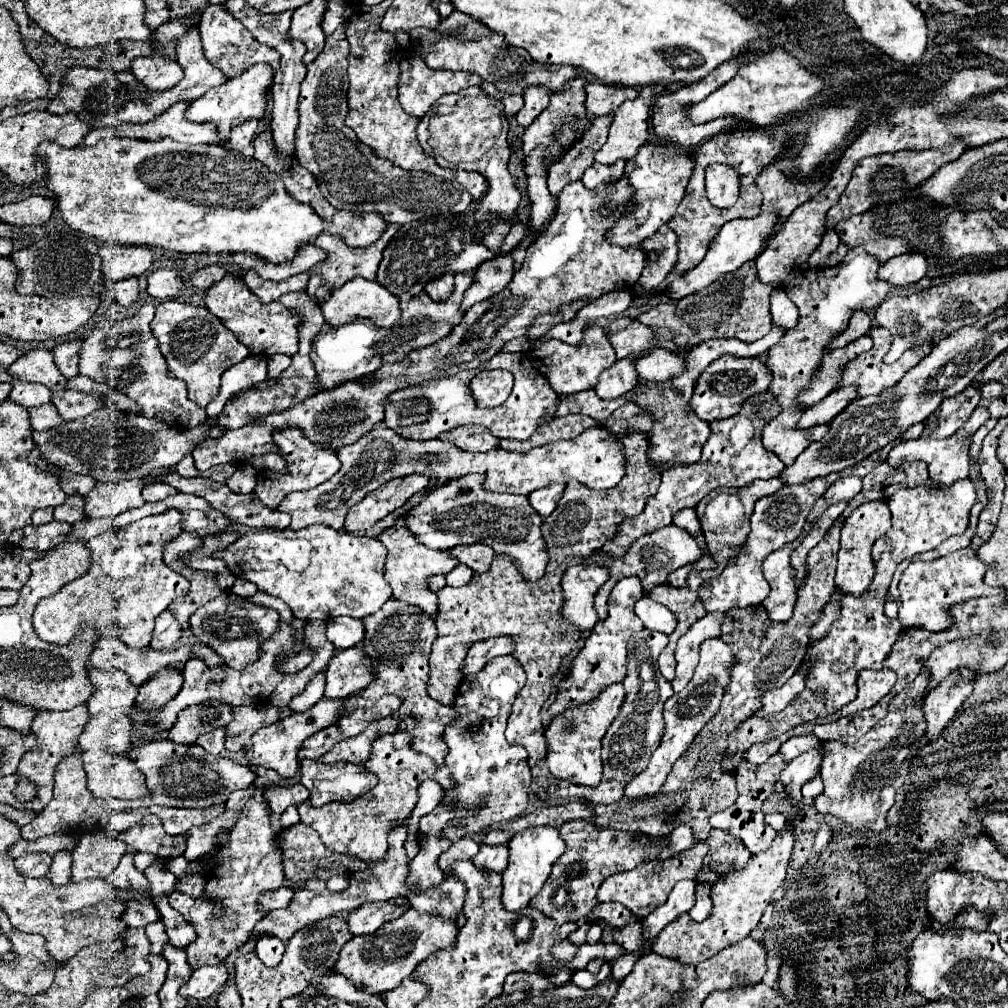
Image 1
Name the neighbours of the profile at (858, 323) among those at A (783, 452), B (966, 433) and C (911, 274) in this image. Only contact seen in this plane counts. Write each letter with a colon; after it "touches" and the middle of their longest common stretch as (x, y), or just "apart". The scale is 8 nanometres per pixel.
A: touches (847, 325)
B: apart
C: apart

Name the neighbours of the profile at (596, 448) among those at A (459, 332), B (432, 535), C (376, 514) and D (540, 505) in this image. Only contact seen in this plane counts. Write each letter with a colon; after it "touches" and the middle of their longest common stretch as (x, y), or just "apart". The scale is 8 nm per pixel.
A: touches (361, 436)
B: touches (484, 486)
C: touches (374, 490)
D: touches (546, 485)

